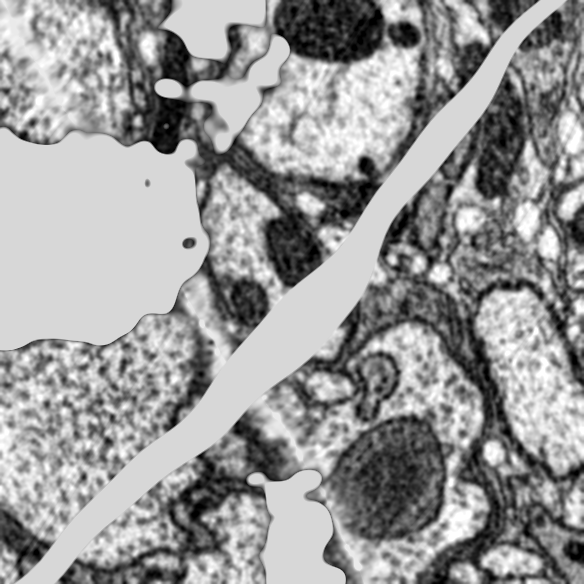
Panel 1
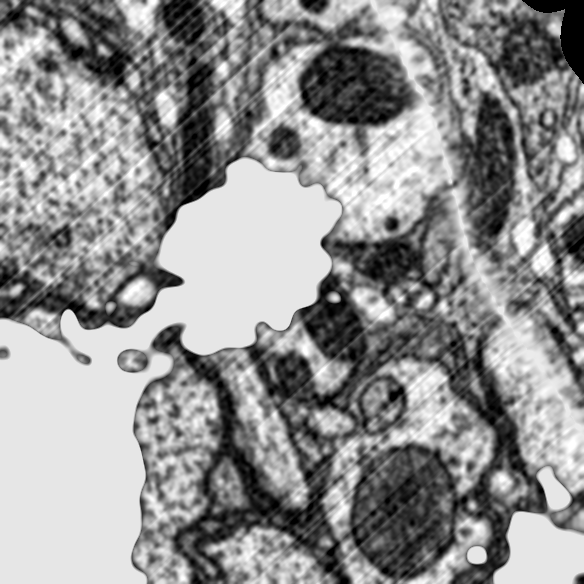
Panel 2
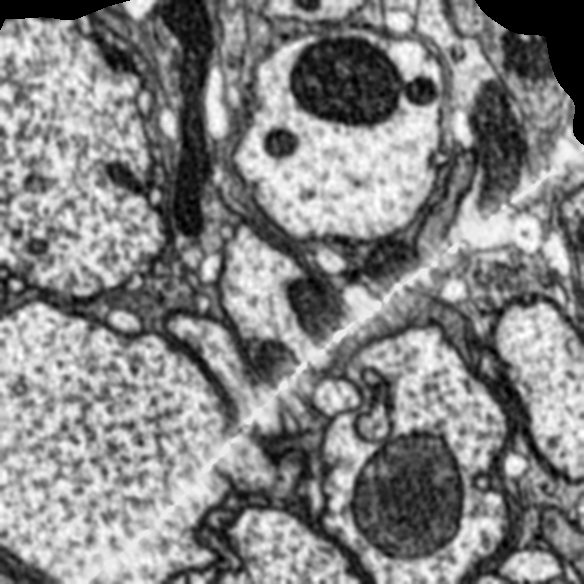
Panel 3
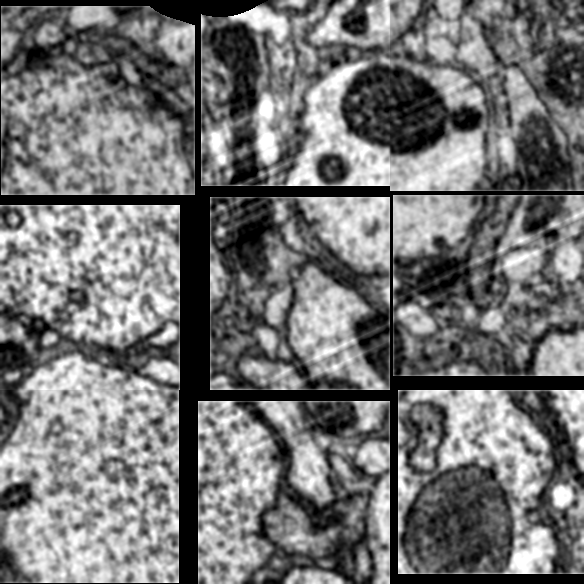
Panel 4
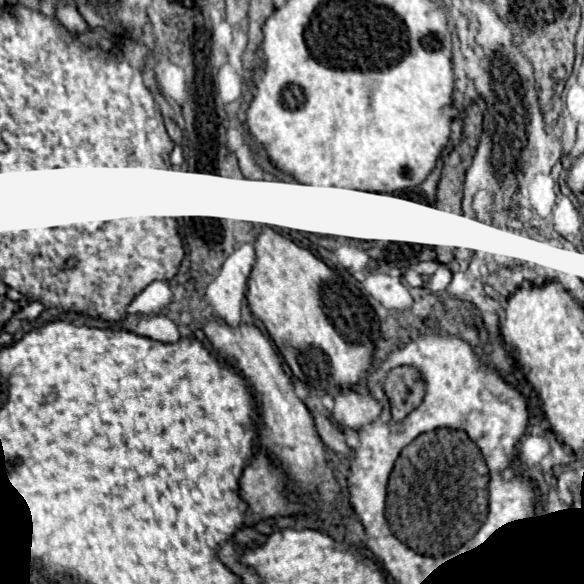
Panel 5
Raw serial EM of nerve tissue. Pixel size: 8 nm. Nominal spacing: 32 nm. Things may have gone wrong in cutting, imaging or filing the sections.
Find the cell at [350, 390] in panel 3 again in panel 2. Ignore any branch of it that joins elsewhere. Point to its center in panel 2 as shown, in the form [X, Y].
[325, 421]

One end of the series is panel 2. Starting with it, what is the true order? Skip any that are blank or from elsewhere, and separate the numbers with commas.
2, 5, 1, 4, 3

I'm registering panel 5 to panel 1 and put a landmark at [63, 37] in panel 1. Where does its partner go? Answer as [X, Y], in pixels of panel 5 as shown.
[92, 91]

